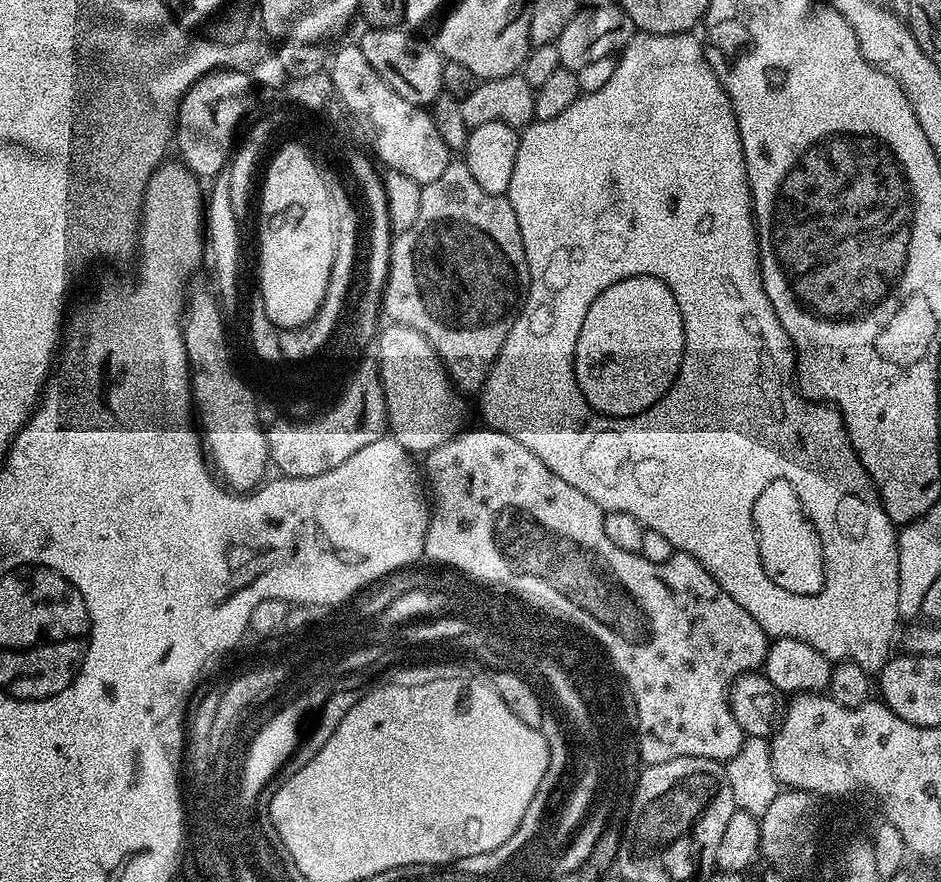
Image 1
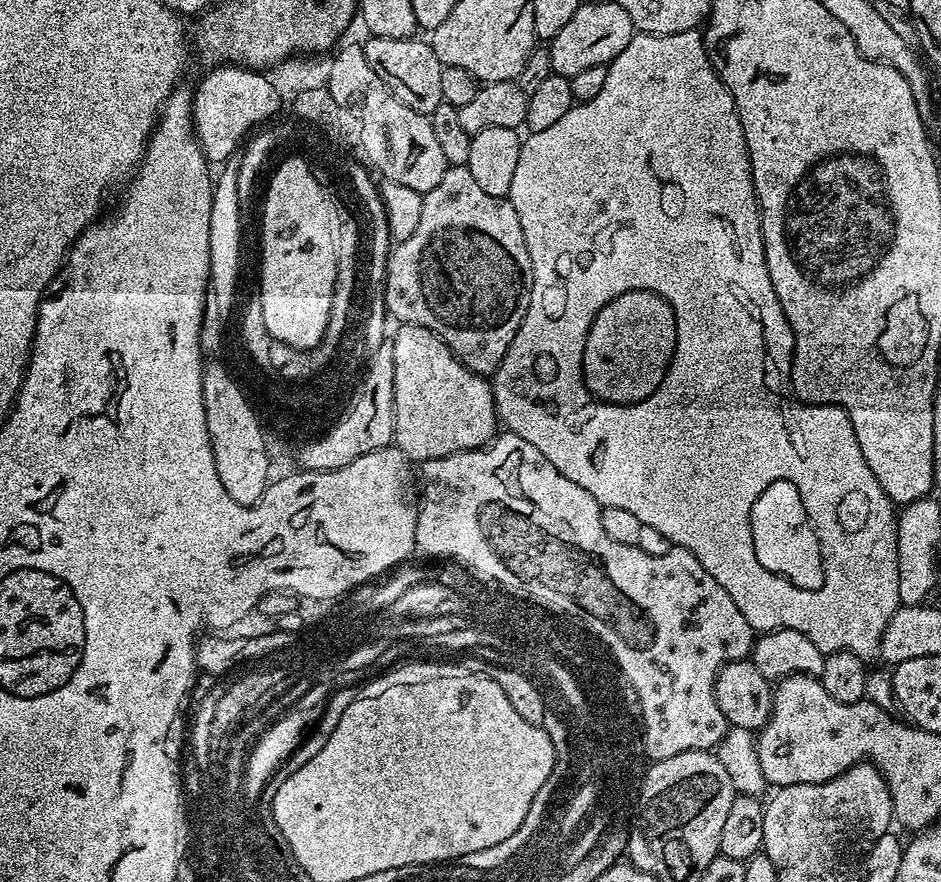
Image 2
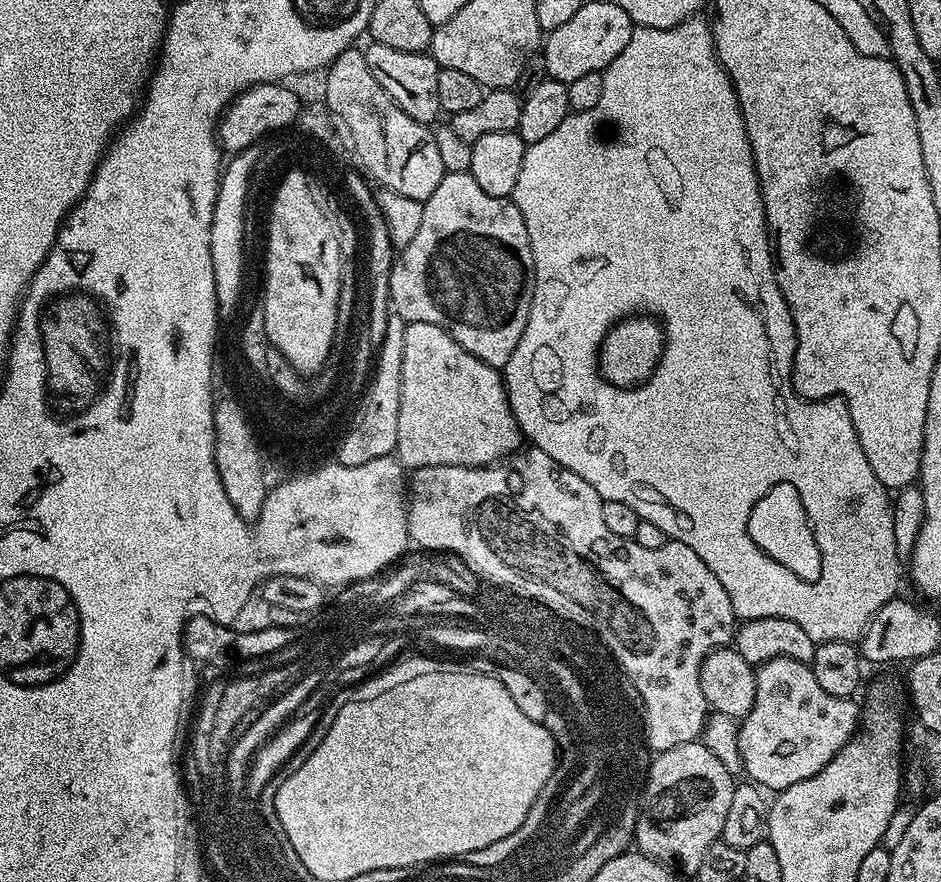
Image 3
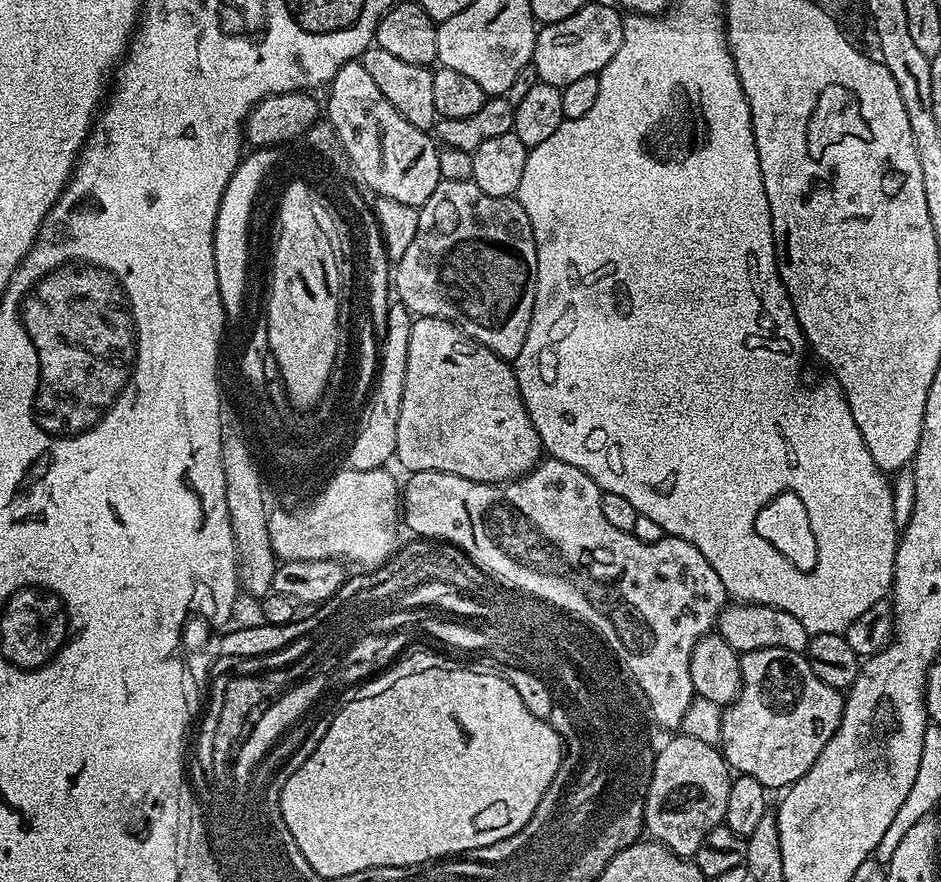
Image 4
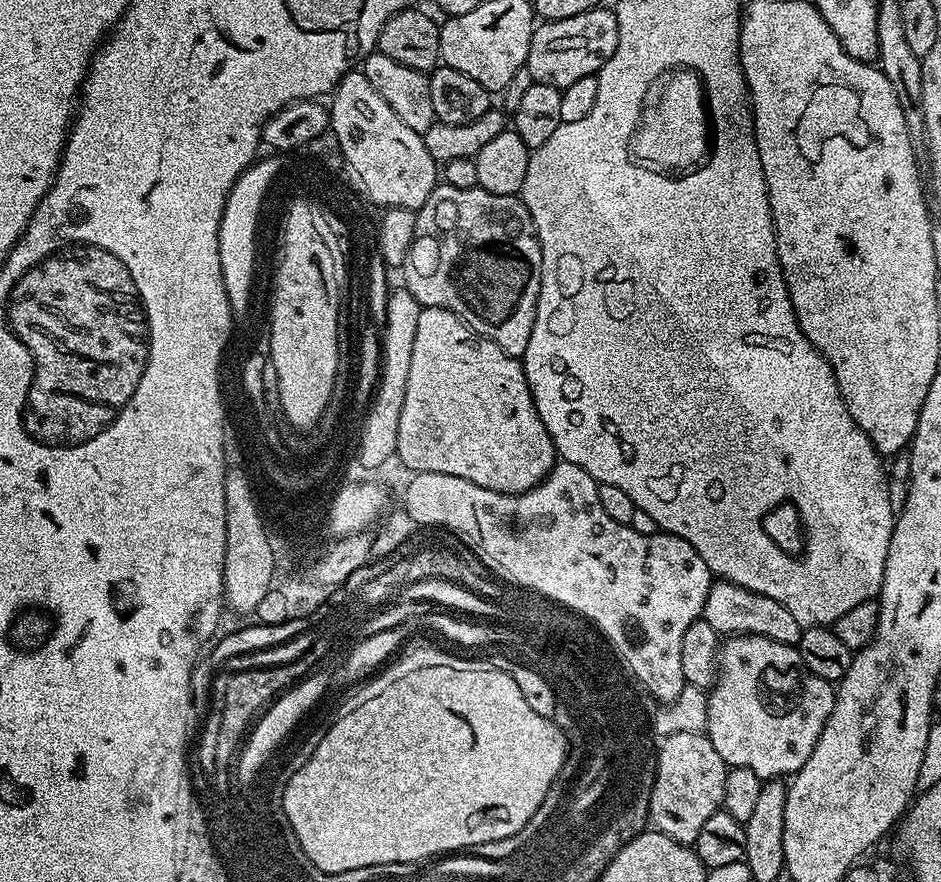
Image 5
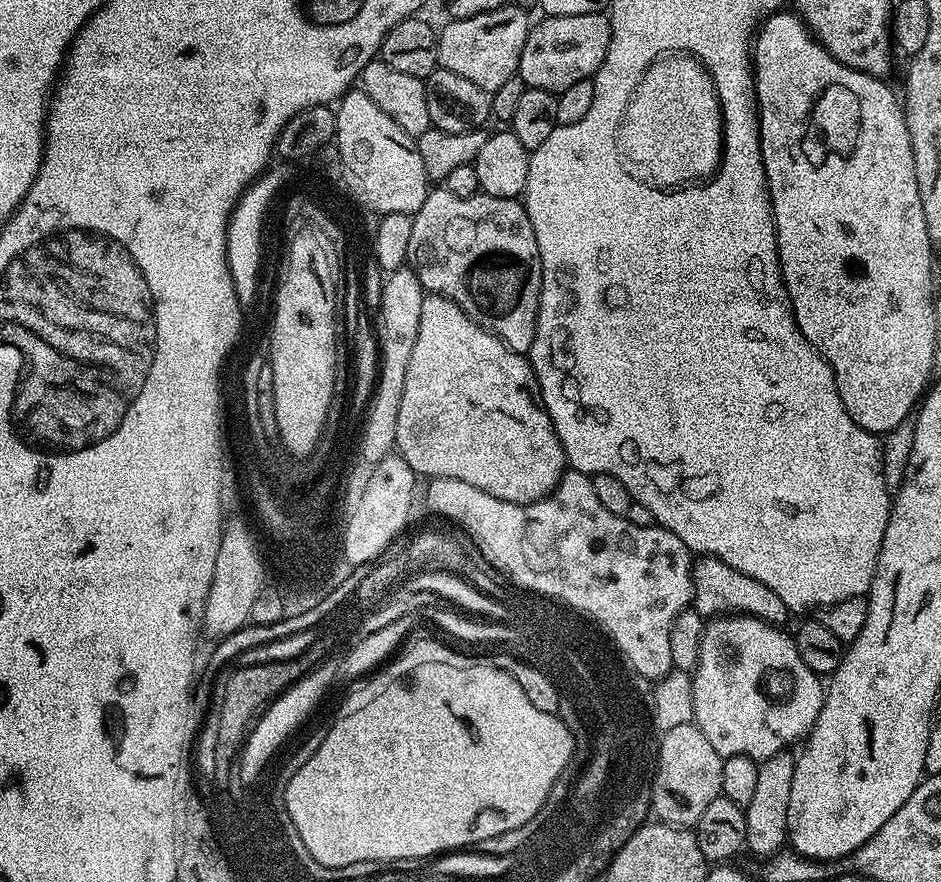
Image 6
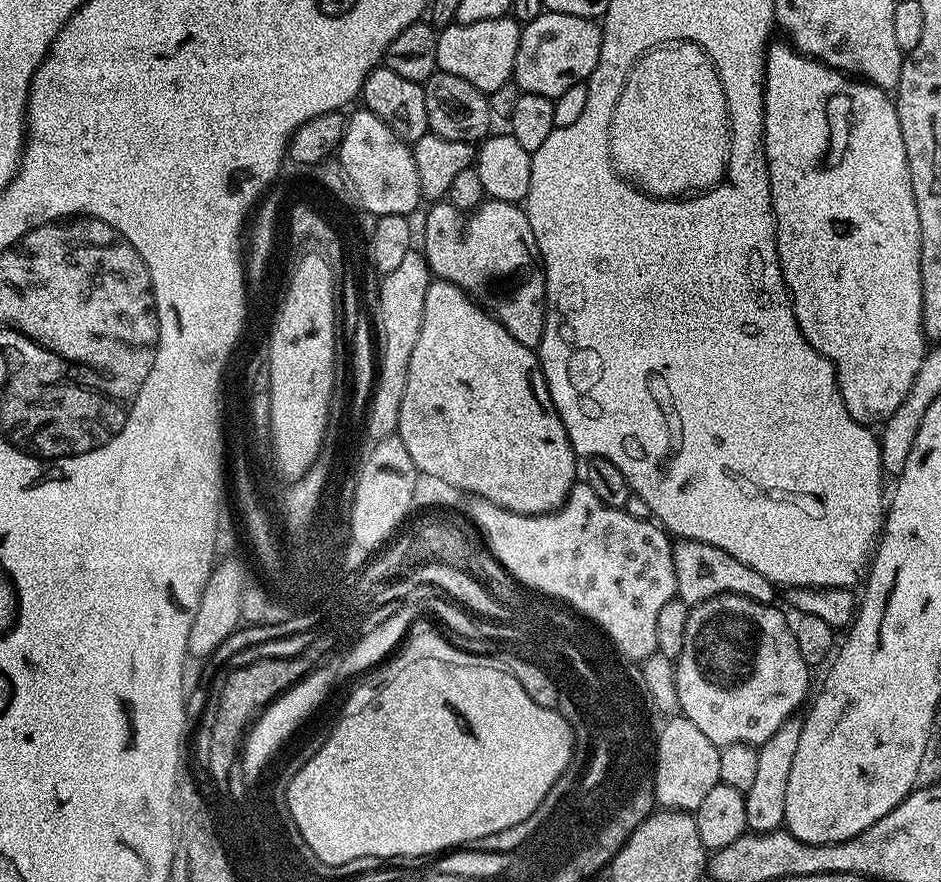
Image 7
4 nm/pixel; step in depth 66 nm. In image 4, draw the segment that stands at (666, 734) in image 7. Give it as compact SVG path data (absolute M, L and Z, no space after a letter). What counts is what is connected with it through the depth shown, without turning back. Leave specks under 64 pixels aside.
M683 734L673 735L668 747L656 753L654 774L644 803L647 835L676 856L695 857L710 830L724 823L726 798L730 798L732 781L724 753L717 745Z

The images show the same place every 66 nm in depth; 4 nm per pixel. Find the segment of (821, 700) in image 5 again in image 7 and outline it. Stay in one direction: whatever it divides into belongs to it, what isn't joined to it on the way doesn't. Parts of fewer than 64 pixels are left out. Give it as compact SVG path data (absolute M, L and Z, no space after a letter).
M729 592L710 598L701 604L691 605L688 621L686 622L686 642L682 646L682 654L674 661L676 678L682 678L682 684L688 684L688 709L682 714L690 722L694 722L694 726L698 726L698 730L702 730L702 734L706 734L706 738L710 738L710 742L714 742L719 749L731 744L759 746L766 743L791 716L801 711L799 709L800 703L804 699L806 699L805 701L809 699L808 672L810 672L810 665L804 661L802 654L798 654L798 642L796 641L793 625L790 620L788 624L787 618L776 607L775 603L763 604L757 600L751 600L745 596L730 594Z

